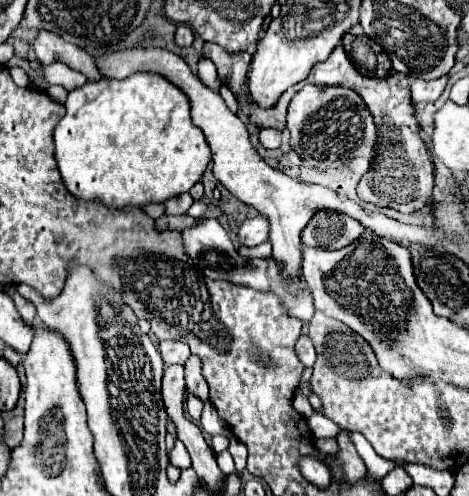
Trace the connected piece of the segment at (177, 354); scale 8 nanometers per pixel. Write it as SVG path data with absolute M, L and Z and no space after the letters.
M160 341L160 355L164 361L186 361L190 347L184 341Z

